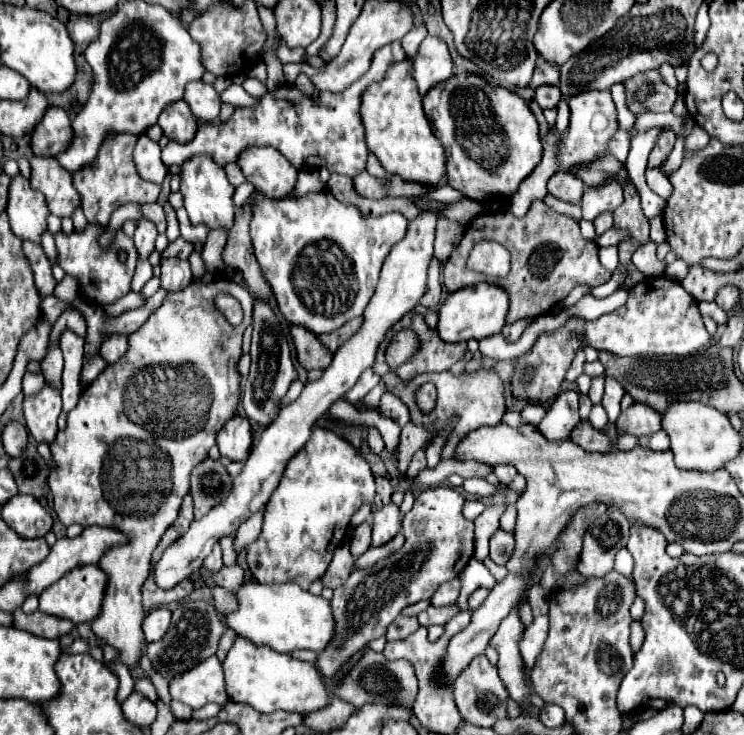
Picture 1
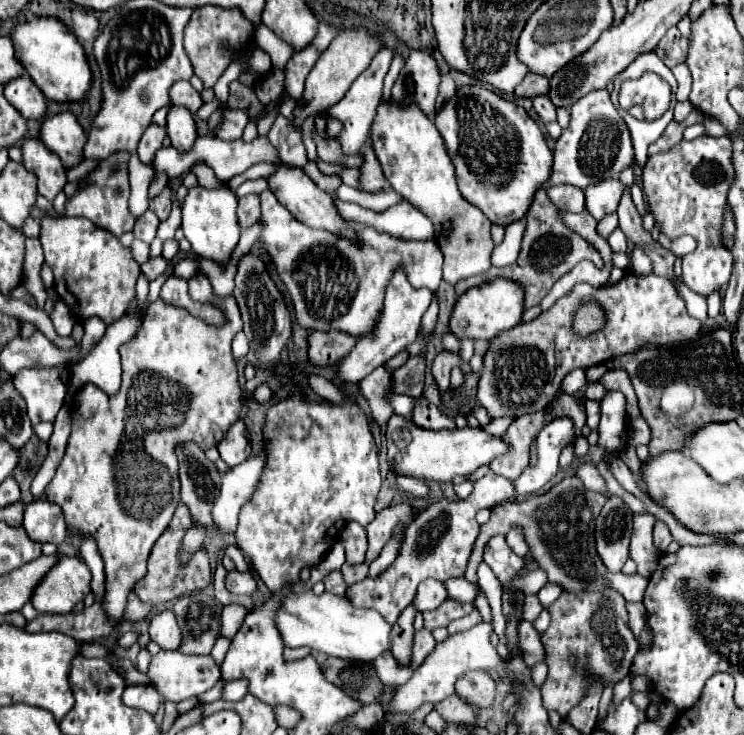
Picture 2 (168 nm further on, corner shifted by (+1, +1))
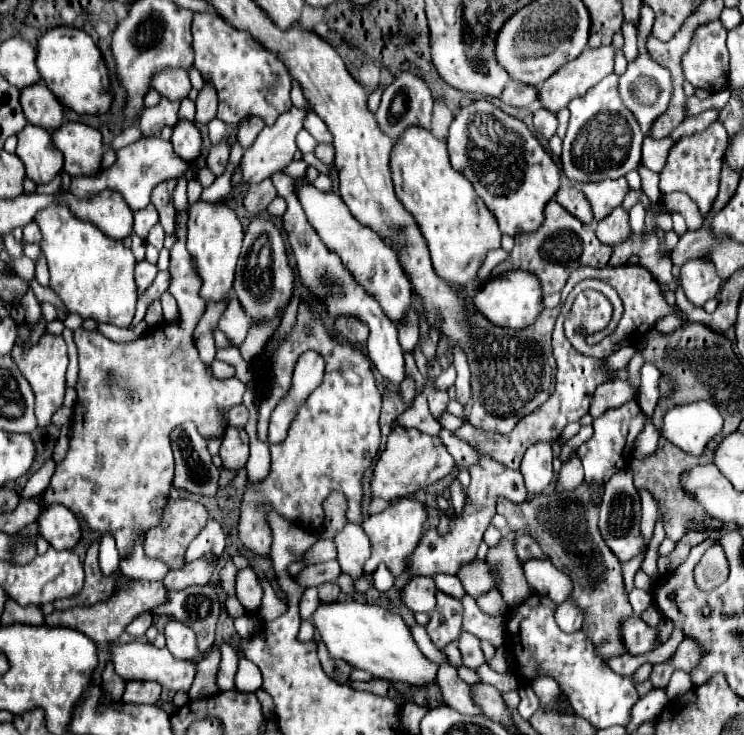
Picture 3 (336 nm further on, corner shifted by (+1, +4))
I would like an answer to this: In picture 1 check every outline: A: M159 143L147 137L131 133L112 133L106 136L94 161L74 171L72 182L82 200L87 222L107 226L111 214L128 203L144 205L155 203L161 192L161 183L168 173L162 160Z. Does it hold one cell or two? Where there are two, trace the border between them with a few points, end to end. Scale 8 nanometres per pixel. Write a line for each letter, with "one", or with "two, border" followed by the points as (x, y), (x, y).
A: two, border (138, 136), (131, 152), (136, 172), (145, 180), (160, 186)

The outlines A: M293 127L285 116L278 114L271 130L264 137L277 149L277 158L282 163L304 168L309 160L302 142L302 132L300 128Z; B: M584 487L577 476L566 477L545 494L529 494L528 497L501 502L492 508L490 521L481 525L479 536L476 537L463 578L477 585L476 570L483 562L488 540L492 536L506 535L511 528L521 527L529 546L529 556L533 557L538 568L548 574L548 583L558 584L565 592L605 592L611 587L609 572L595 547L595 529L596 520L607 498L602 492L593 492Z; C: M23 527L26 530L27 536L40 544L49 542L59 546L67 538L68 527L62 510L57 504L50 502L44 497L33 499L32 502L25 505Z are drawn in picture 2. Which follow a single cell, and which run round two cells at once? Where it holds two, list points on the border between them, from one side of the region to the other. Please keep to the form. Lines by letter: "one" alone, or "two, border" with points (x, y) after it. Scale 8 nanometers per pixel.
A: one
B: one
C: one

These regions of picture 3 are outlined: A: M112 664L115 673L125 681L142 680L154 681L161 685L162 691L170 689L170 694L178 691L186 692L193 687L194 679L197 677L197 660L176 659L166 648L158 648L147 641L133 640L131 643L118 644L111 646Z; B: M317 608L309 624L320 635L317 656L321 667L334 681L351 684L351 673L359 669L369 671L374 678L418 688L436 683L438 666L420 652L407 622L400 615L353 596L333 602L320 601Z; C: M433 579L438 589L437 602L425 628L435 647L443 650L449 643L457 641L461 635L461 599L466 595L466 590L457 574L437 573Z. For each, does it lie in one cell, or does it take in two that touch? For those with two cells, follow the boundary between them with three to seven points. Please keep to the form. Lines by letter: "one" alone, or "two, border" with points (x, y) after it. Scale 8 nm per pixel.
A: one
B: two, border (321, 641), (334, 658), (345, 660), (355, 669)
C: two, border (438, 590), (449, 594), (460, 600)

